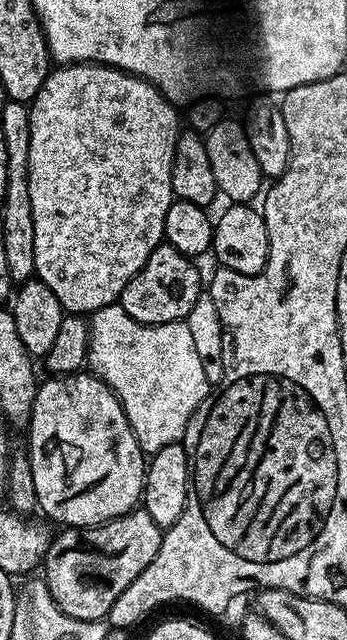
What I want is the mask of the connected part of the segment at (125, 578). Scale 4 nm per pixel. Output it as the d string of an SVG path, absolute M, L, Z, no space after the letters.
M142 509L131 511L119 519L111 519L107 523L98 523L96 527L69 527L60 532L47 546L41 564L41 579L47 584L53 601L64 616L68 620L80 619L83 623L91 623L94 619L106 620L109 609L113 609L113 601L117 601L117 597L121 597L121 593L133 585L145 565L157 557L157 549L163 540L163 531L153 521L153 517L149 517L149 513Z

